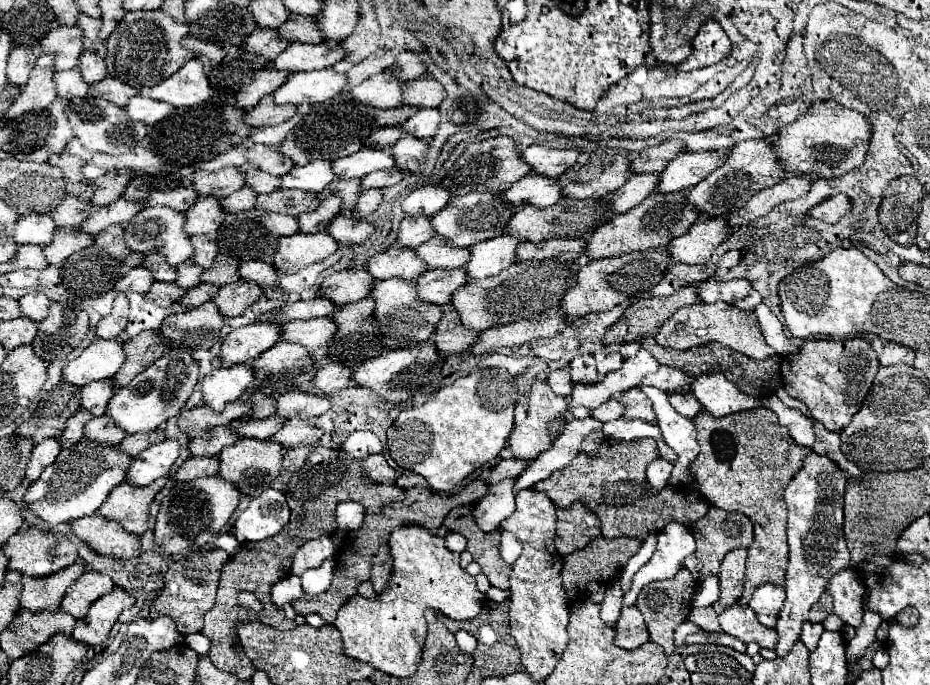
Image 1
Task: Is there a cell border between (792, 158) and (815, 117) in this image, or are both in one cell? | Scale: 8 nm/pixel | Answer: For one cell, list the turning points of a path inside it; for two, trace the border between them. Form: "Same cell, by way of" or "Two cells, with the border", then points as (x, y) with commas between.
Same cell, by way of (792, 154)

